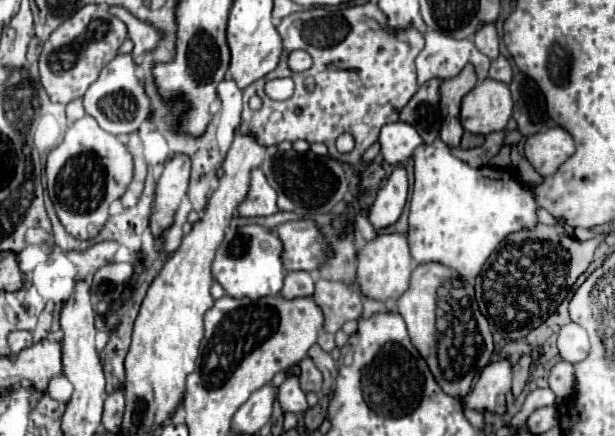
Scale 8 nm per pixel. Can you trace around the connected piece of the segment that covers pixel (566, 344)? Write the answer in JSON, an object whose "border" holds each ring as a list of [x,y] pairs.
{"border":[[[568,323],[560,329],[560,333],[558,333],[558,351],[560,351],[560,357],[564,361],[578,363],[588,355],[588,349],[590,349],[588,335],[580,325]]]}

